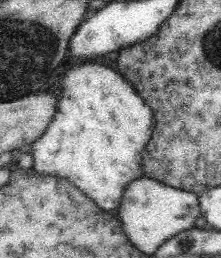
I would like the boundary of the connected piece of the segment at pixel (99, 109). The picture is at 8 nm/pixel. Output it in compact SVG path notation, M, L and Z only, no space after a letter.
M85 62L65 71L59 82L57 110L50 126L31 143L31 170L45 176L58 176L72 182L86 193L104 211L114 212L122 202L126 186L132 180L144 176L142 171L143 152L154 130L154 116L147 104L135 94L118 70L110 70L99 64Z

